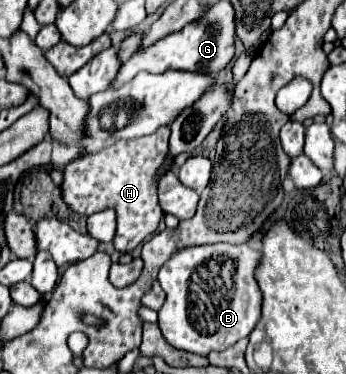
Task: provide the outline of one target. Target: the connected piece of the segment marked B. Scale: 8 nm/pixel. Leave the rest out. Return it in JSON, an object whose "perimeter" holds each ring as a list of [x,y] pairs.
{"perimeter":[[[215,243],[203,247],[187,247],[175,253],[175,257],[169,259],[159,271],[159,283],[167,293],[167,299],[159,309],[159,327],[163,331],[163,337],[173,347],[197,355],[223,351],[235,345],[239,339],[249,337],[249,333],[255,329],[261,317],[261,305],[263,305],[263,293],[255,279],[255,269],[259,267],[259,263],[261,263],[261,251],[249,247],[247,243],[239,245]]]}

